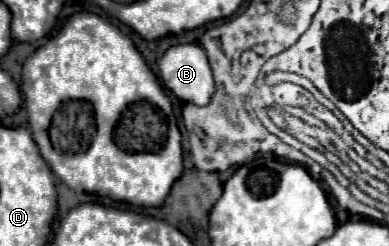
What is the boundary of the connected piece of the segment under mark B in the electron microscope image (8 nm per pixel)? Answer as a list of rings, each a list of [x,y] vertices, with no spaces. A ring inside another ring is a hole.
[[[196,43],[170,47],[158,63],[164,85],[182,101],[194,105],[210,103],[214,79],[204,49]]]

